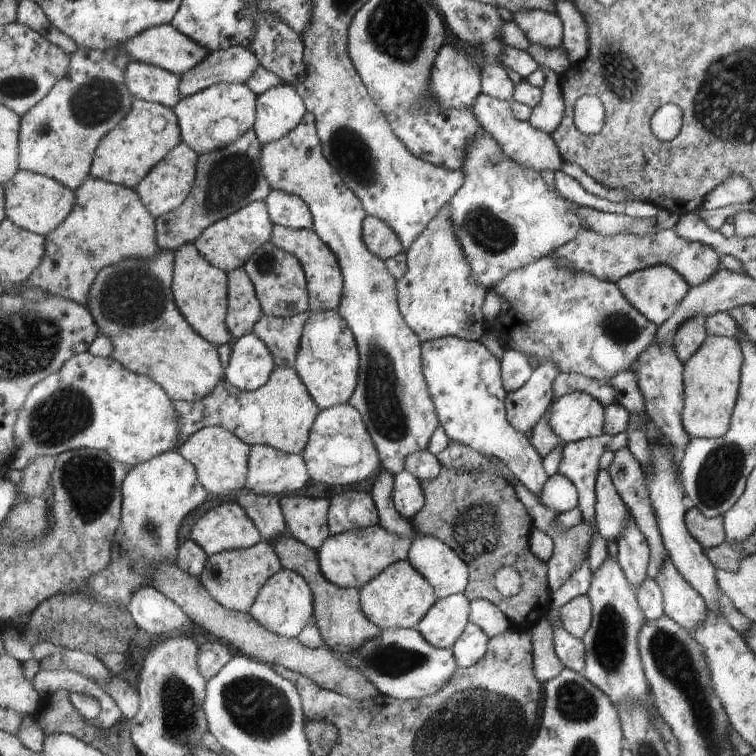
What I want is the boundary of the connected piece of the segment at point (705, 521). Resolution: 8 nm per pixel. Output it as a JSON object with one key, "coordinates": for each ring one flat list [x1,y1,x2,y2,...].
{"coordinates":[[696,508,688,510,684,523,693,540,699,543,703,551,718,547,724,537,721,517,705,518]]}

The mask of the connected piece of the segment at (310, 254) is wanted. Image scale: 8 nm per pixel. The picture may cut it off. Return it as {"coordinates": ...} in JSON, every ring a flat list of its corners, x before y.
{"coordinates":[[275,225,272,239,275,246,296,256,308,276,308,289,310,294,310,312,337,311,344,291,344,272,336,253,321,240,317,232,309,229,292,229,283,225]]}

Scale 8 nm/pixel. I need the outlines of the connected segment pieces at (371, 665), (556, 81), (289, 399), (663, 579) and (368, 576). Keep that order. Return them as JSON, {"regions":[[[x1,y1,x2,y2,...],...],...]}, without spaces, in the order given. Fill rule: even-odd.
{"regions":[[[387,629,360,647,339,653,342,661,373,683,381,695,402,701,421,700,440,691,460,669,451,649,435,648,415,629]],[[540,65,539,69,545,70,547,82,541,88,541,102,531,108,533,114,529,121,536,129,551,134,561,126,567,107,561,96,560,75,547,66]],[[277,367,269,382,256,391,242,391,229,381,219,383,210,395,193,402,174,401,180,428,178,448,205,427,225,427,247,444,269,445,277,450,302,455,311,438,316,418,322,411,293,368]],[[667,557,654,581,662,594,663,615,672,617,685,630,698,627,707,612,705,603]],[[381,524,331,534,317,550,320,569,324,572,324,577,333,584,343,588,360,589,379,576,388,566,407,560,412,541,388,531]]]}

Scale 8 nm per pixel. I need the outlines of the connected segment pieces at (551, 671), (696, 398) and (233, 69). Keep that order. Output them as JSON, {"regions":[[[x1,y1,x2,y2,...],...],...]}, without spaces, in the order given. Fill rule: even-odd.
{"regions":[[[543,618,537,626,530,628,533,641,533,672,539,682,546,682,557,678,565,668,562,660,557,656,554,647,554,628,549,620]],[[707,335,683,364,684,404,680,421,691,439,716,439,725,434,736,401,741,363,741,349,735,338]],[[236,46,209,53,194,69,181,75,181,96,190,97,219,83,247,83,259,65,249,47]]]}

